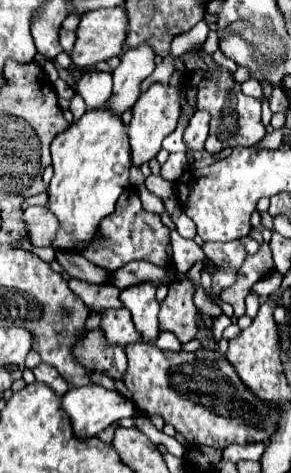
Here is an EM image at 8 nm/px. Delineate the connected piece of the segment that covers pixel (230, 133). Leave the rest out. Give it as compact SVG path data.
M200 53L202 59L212 67L210 71L192 71L186 79L186 83L194 83L198 87L198 109L206 109L212 119L210 119L210 135L204 143L204 149L208 153L218 153L226 147L252 147L256 145L264 135L266 129L260 121L260 101L254 97L246 97L240 89L240 83L236 83L226 67L218 67L212 55Z

